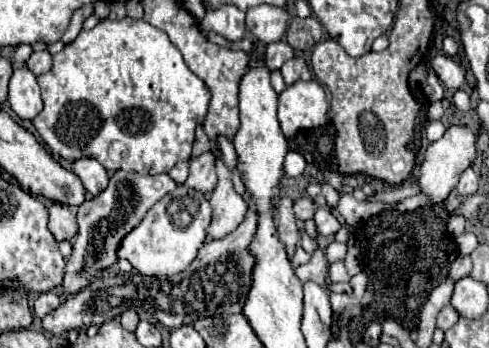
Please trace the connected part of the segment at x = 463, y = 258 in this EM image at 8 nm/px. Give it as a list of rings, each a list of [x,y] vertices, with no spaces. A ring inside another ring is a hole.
[[[459,255],[455,259],[455,263],[451,265],[451,271],[449,271],[449,279],[457,281],[461,277],[467,277],[471,273],[471,259],[467,255]]]

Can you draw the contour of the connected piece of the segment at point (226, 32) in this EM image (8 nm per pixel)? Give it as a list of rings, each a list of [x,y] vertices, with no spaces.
[[[227,3],[215,11],[207,11],[201,19],[201,27],[205,31],[215,31],[229,41],[237,41],[245,35],[245,13],[239,7]]]

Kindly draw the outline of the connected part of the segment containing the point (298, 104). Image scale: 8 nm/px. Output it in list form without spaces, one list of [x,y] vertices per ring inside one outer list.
[[[295,81],[279,95],[279,121],[285,137],[299,129],[315,129],[327,123],[325,89],[315,81]]]

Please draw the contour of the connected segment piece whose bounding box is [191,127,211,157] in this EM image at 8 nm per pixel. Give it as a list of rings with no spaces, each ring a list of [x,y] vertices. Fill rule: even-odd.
[[[197,127],[197,133],[195,133],[195,145],[193,145],[193,155],[191,157],[199,157],[201,153],[209,151],[211,149],[211,143],[209,139],[205,137],[205,131],[203,127]]]

